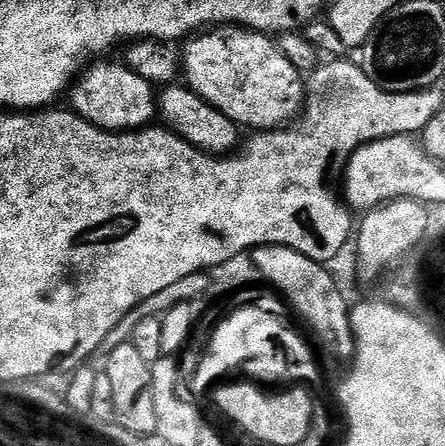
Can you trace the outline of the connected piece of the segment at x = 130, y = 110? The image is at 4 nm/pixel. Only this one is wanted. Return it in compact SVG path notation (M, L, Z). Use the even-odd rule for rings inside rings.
M100 59L89 64L71 86L71 112L77 113L94 127L108 129L111 133L126 133L130 129L151 126L152 116L155 118L158 113L158 97L154 92L154 86L127 65L111 65L104 60L108 59Z

